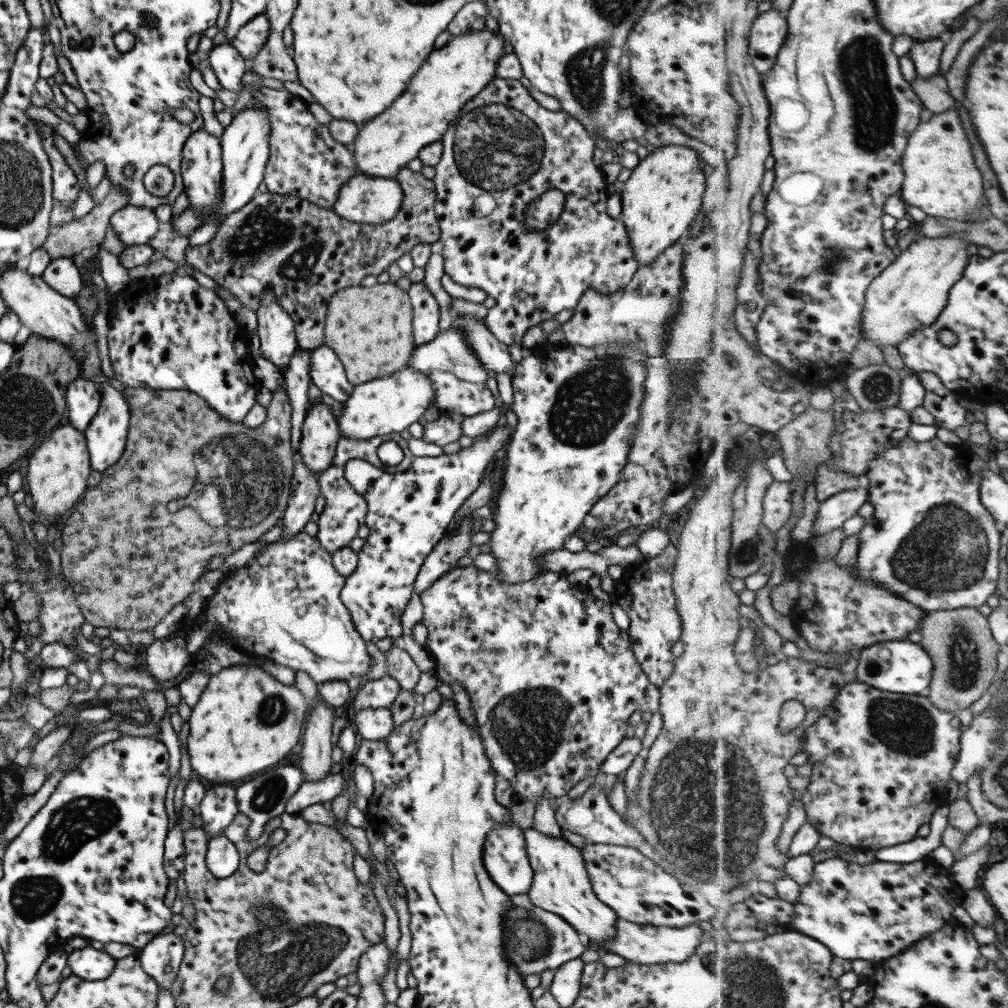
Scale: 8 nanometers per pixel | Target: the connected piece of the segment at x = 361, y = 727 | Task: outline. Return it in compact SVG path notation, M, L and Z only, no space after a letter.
M362 708L354 714L355 730L361 739L381 741L394 729L388 708Z

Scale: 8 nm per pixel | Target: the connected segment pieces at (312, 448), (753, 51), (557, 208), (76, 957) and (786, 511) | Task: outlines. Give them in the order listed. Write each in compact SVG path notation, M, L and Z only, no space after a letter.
M321 401L309 404L300 433L298 456L303 465L316 474L327 469L340 437L337 421L329 413L329 406Z
M775 8L760 14L750 34L750 54L755 68L765 76L774 68L790 34L787 13Z
M551 189L537 196L525 208L525 226L527 230L545 230L549 228L564 210L564 196L558 190Z
M91 947L73 950L67 955L67 966L71 975L87 981L105 980L115 968L117 960Z
M774 481L763 498L763 520L766 529L771 533L775 542L776 537L774 532L781 530L791 516L793 510L793 502L791 502L791 484L790 482L776 482Z

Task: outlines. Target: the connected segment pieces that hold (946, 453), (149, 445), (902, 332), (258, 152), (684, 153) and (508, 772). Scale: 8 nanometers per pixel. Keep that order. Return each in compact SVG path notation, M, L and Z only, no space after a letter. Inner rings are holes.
M909 435L902 440L897 446L890 446L884 452L880 452L873 461L871 461L871 469L867 471L865 481L869 484L869 503L875 506L875 516L866 520L865 526L857 534L859 538L859 549L857 552L856 562L853 568L857 567L856 573L866 581L883 585L885 588L896 592L895 596L909 600L911 604L919 606L921 610L928 613L937 612L939 610L956 610L964 607L978 608L987 605L989 596L997 594L998 584L1000 581L1001 556L1002 548L1002 529L996 518L987 511L981 497L981 480L983 480L983 472L993 467L993 462L985 462L981 460L973 451L966 449L964 446L950 446L941 442L935 437L929 442L919 442L913 440Z
M284 386L272 392L272 399L266 406L265 420L255 428L242 424L235 424L217 416L218 412L211 410L209 405L200 399L194 392L188 390L163 390L152 388L129 388L123 387L122 397L125 399L129 409L129 426L126 432L125 450L111 467L101 472L99 484L92 490L85 491L78 503L69 510L67 516L62 520L61 546L57 557L60 558L60 566L65 582L72 588L75 604L84 616L84 622L94 627L119 629L119 630L147 630L153 628L166 614L177 604L187 599L194 590L194 582L208 570L207 563L213 556L229 556L239 547L252 544L268 530L276 526L277 521L282 518L287 505L287 499L291 495L291 474L293 473L294 452L290 441L290 404ZM190 492L195 492L198 506L183 506L181 510L167 514L165 504L169 500L185 498Z
M923 236L918 241L911 242L909 247L901 252L896 262L891 264L886 271L883 271L882 274L870 284L870 288L868 288L868 291L866 292L866 306L864 306L863 311L862 338L870 340L878 348L881 346L887 346L888 344L898 347L914 330L934 323L939 318L939 315L942 314L943 309L947 306L950 299L950 291L965 275L966 267L969 265L970 258L969 250L967 250L967 248L969 248L969 244L971 243L971 241L967 242L965 239L954 236L946 236L943 238L929 238Z
M252 106L240 110L240 112L232 118L231 123L225 126L220 136L220 153L221 153L221 182L220 182L220 199L216 204L216 212L220 216L227 216L236 210L239 210L246 202L257 194L257 186L261 184L265 161L268 157L268 134L271 127L267 121L267 113L262 106Z
M676 144L655 147L644 158L639 159L635 168L631 169L627 180L619 187L620 219L631 245L631 258L635 258L638 267L647 266L653 262L665 248L670 247L677 239L683 238L694 225L699 217L699 206L706 185L707 171L708 168L698 152L687 145Z
M472 564L467 567L456 566L454 569L444 572L430 584L429 588L423 590L419 594L419 601L422 605L420 623L424 624L428 630L424 647L435 659L433 670L438 676L438 682L450 684L457 680L467 690L485 756L489 759L494 774L501 774L502 778L509 782L515 800L526 800L533 803L537 802L538 798L546 798L550 802L553 798L560 800L579 780L598 773L603 759L623 738L626 738L627 720L634 710L658 712L658 688L654 684L650 684L634 659L629 646L628 634L626 631L620 631L615 625L610 606L594 598L586 587L570 585L562 573L558 574L547 570L542 571L542 574L534 576L531 580L517 584L501 582L496 578L497 575L492 576L489 571L477 569Z

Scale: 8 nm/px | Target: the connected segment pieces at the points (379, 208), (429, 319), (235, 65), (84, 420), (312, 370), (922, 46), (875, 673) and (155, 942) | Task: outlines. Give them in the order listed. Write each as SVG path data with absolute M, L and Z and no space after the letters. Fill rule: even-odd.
M359 173L348 178L339 187L332 211L342 219L356 223L384 223L389 220L400 207L402 192L394 179L373 177Z
M423 281L411 283L406 290L412 306L411 330L415 346L425 344L437 336L438 306Z
M229 43L213 46L208 57L210 67L222 88L238 93L242 74L247 70L247 60L241 58Z
M78 374L66 384L64 403L68 422L78 431L84 431L98 411L102 396L95 381L85 380Z
M324 344L310 351L308 375L323 395L342 403L349 398L353 386L345 376L341 361Z
M946 37L926 41L912 46L908 53L911 54L919 75L924 77L939 75L941 60L945 53Z
M893 640L877 643L859 651L856 655L856 681L868 686L875 686L885 692L901 692L901 694L919 694L931 684L933 676L933 660L920 643L908 640Z
M157 933L136 954L140 968L151 976L158 988L171 992L171 984L183 958L183 946L173 933Z

